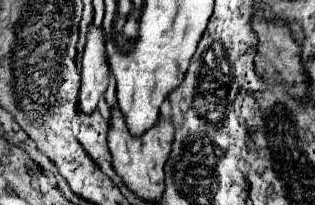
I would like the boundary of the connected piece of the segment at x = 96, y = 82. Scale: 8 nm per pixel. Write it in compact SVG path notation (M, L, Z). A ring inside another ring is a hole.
M89 27L87 45L83 53L83 71L79 87L79 109L91 115L109 87L109 65L105 63L105 41L101 29Z

